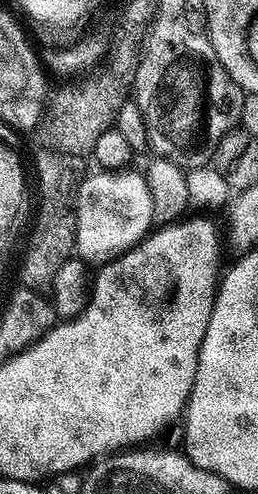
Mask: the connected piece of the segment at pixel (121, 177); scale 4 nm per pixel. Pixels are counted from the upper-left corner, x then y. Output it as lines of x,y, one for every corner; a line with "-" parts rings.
120,166
114,170
95,170
86,177
75,197
75,214
77,234
75,235
75,252
78,259
86,260
88,265
102,266
115,260
122,252
134,248
144,236
152,231
155,211
153,198
147,185
147,177
142,171
134,172
134,167

